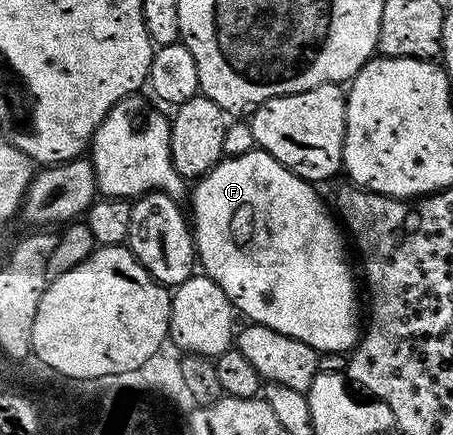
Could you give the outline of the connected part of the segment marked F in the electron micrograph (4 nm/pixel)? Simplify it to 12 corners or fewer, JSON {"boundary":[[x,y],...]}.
{"boundary":[[268,152],[194,181],[202,275],[252,324],[350,353],[336,217]]}

